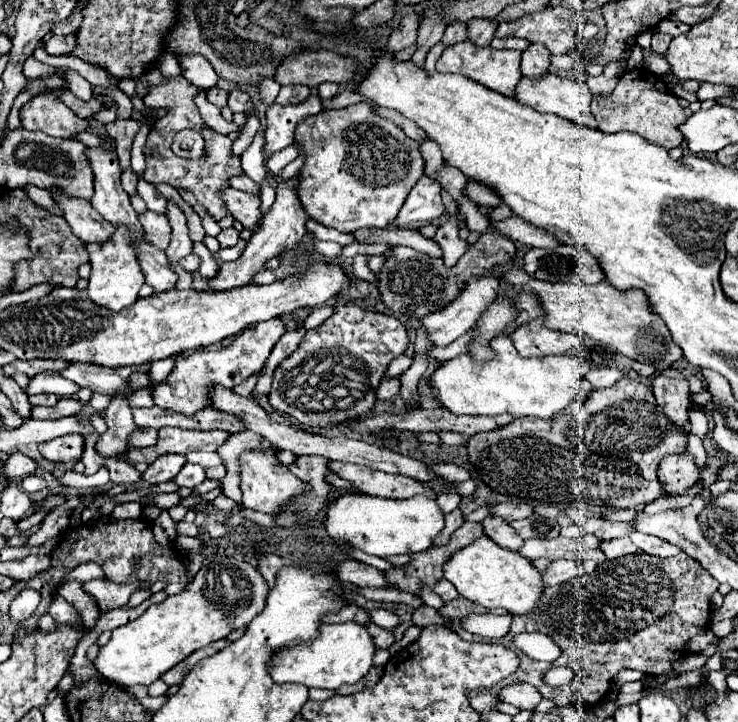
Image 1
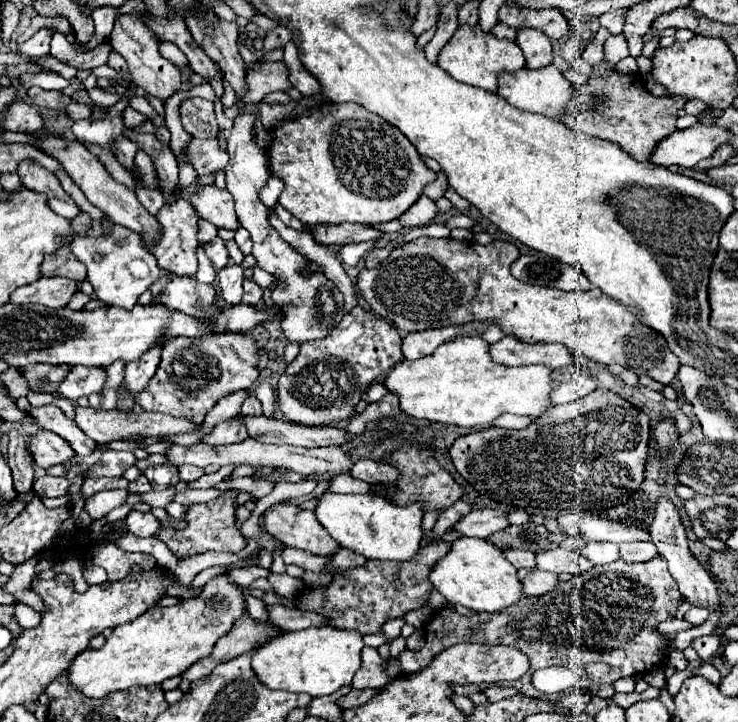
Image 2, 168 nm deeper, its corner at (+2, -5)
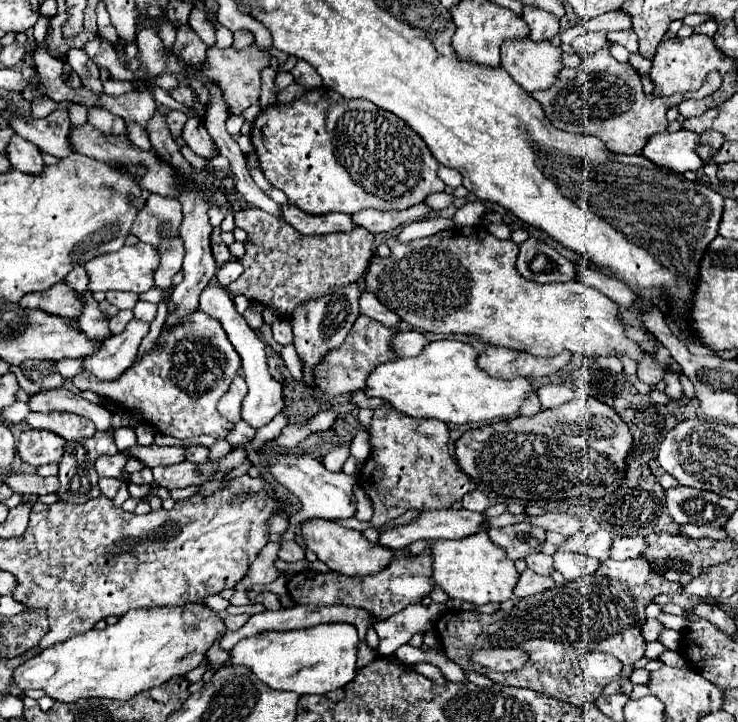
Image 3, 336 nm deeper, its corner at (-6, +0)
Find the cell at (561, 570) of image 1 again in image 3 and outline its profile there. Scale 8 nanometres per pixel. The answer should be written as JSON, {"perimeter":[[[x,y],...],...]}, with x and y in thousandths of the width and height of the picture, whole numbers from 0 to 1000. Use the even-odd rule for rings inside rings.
{"perimeter":[[[710,789],[702,801],[702,809],[696,814],[696,823],[702,828],[713,828],[713,825],[721,825],[721,823],[729,823],[729,820],[737,820],[737,817],[745,817],[751,812],[751,803],[748,801],[740,801],[740,798],[726,798],[721,789]]]}

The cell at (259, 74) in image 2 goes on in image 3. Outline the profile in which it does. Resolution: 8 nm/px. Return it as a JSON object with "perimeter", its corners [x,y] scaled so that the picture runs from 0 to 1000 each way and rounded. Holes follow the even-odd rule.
{"perimeter":[[[287,64],[279,72],[279,86],[274,94],[260,94],[260,91],[249,89],[249,100],[257,111],[257,119],[266,127],[271,147],[282,150],[285,133],[282,133],[282,125],[276,119],[279,119],[279,114],[290,114],[301,125],[301,136],[309,144],[309,155],[312,158],[328,158],[336,147],[347,144],[352,136],[352,100],[355,100],[355,94],[363,91],[363,83],[366,83],[363,75],[352,72],[347,64],[336,64],[325,72],[320,72],[317,66],[298,69],[298,66]]]}

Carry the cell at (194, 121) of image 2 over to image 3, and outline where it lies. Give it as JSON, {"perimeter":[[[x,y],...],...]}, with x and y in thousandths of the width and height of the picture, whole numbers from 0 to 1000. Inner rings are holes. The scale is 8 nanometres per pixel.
{"perimeter":[[[238,119],[238,122],[230,127],[230,133],[233,133],[238,141],[249,144],[252,150],[266,147],[266,133],[263,133],[263,127],[260,127],[255,119]]]}

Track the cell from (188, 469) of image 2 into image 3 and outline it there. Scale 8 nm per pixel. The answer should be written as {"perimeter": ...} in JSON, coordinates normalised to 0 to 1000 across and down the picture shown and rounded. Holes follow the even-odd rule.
{"perimeter":[[[255,618],[252,620],[252,637],[268,643],[268,640],[276,640],[285,629],[285,620],[282,618]]]}

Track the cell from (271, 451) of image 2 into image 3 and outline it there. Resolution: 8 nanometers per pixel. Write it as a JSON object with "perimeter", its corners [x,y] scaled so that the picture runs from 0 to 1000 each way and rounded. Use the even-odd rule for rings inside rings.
{"perimeter":[[[184,615],[182,620],[173,620],[171,629],[176,634],[184,634],[187,640],[192,640],[198,648],[230,645],[230,643],[249,640],[249,620],[247,618],[220,620],[220,618],[190,618],[190,615]]]}

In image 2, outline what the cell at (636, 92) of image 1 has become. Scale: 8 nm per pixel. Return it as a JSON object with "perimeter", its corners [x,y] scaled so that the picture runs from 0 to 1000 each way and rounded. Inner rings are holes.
{"perimeter":[[[805,93],[797,118],[778,120],[778,148],[783,157],[778,159],[772,154],[772,162],[764,170],[789,187],[837,198],[862,223],[881,223],[889,201],[916,179],[916,154],[927,148],[932,137],[917,132],[890,134],[873,122],[864,104],[813,98]],[[870,157],[883,157],[883,162],[870,165]]]}

